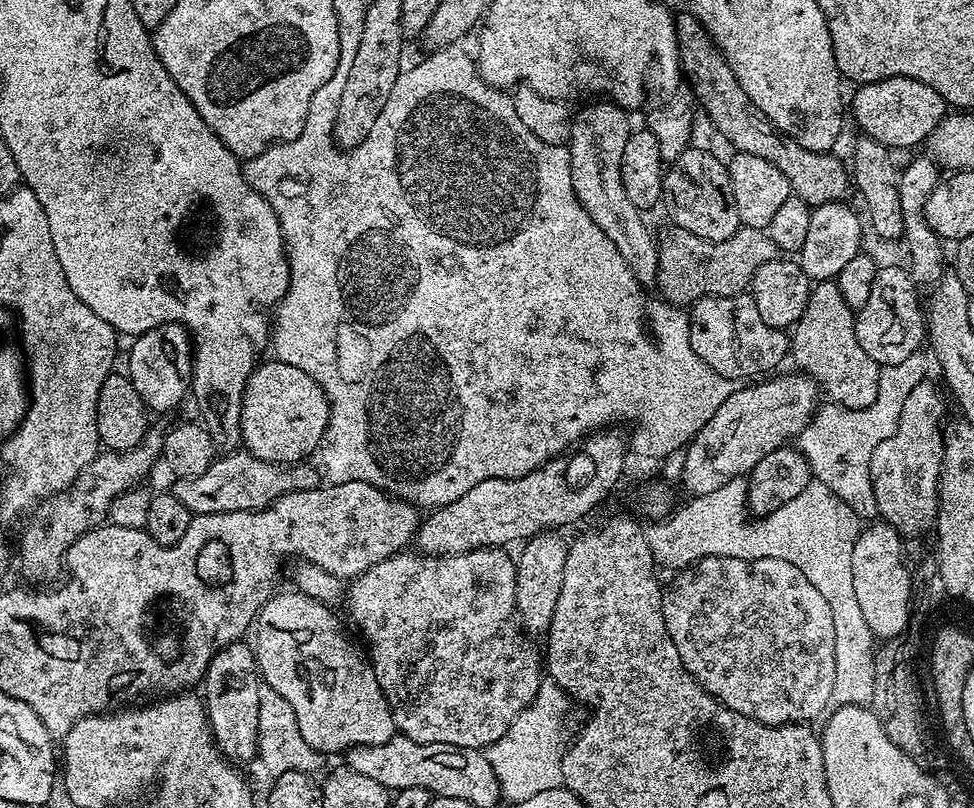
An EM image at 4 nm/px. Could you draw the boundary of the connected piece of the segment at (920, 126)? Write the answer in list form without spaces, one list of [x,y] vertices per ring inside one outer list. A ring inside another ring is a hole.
[[[886,78],[873,84],[862,84],[850,96],[850,116],[856,119],[867,139],[886,146],[889,150],[912,148],[931,137],[932,132],[949,115],[950,105],[934,90],[914,78]]]

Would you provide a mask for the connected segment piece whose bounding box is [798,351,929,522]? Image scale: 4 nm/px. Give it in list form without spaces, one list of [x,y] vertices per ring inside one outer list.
[[[923,351],[910,354],[901,364],[886,364],[880,370],[878,398],[868,408],[850,410],[831,402],[825,403],[800,431],[798,447],[806,458],[808,468],[819,483],[825,484],[861,521],[868,522],[877,515],[876,499],[870,478],[870,458],[878,450],[878,442],[886,442],[898,430],[902,406],[916,387],[925,383],[929,357]]]

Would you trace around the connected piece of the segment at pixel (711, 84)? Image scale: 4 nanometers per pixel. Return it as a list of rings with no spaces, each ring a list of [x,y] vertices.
[[[681,11],[675,17],[676,41],[680,47],[680,62],[685,73],[692,75],[692,84],[704,106],[708,120],[733,144],[736,152],[754,154],[757,158],[766,158],[770,166],[778,166],[792,187],[792,196],[805,200],[810,206],[817,204],[839,204],[847,201],[850,192],[850,172],[836,154],[806,150],[798,146],[794,138],[779,132],[767,118],[757,113],[754,102],[750,102],[746,90],[738,86],[730,62],[720,53],[720,48],[712,41],[712,36],[702,26],[702,22],[691,12]]]

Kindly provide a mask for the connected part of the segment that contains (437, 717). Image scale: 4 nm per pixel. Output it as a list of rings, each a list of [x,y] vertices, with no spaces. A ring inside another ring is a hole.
[[[503,547],[479,548],[466,554],[453,556],[426,556],[413,554],[405,550],[399,556],[391,556],[355,577],[346,588],[346,605],[352,620],[364,631],[368,639],[367,655],[374,674],[378,678],[378,686],[382,686],[384,697],[392,711],[399,735],[423,744],[449,744],[455,748],[478,748],[486,750],[518,718],[518,714],[526,706],[534,702],[542,683],[542,652],[528,640],[520,637],[521,625],[518,623],[518,605],[516,603],[516,560],[508,557]]]

